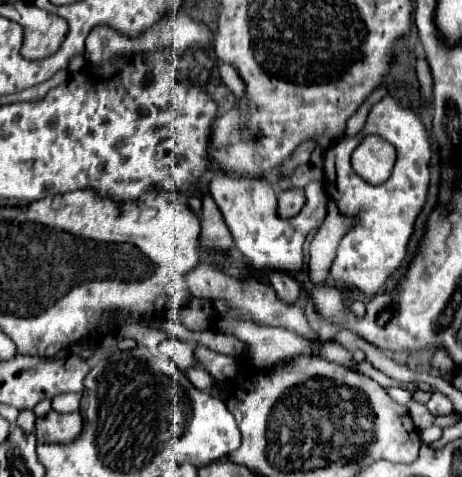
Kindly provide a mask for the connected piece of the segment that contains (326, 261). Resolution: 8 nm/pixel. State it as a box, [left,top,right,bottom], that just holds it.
[309,198,353,282]

